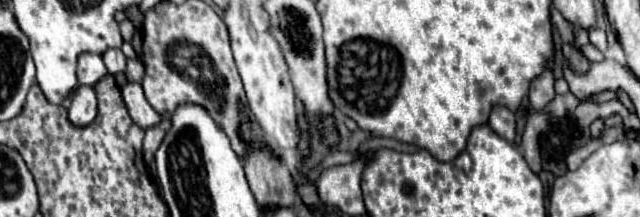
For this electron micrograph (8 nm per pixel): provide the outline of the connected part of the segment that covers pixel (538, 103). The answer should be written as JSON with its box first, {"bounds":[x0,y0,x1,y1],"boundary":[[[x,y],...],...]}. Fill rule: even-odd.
{"bounds":[530,70,556,110],"boundary":[[[546,70],[542,76],[538,76],[532,84],[530,84],[530,106],[532,110],[544,110],[552,100],[554,100],[556,92],[554,92],[554,74],[550,70]]]}

